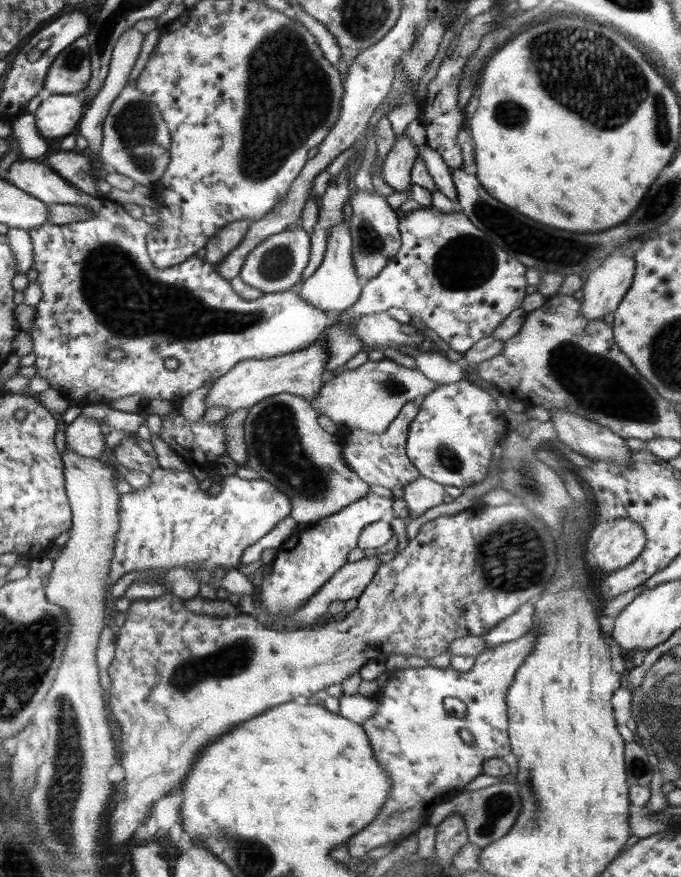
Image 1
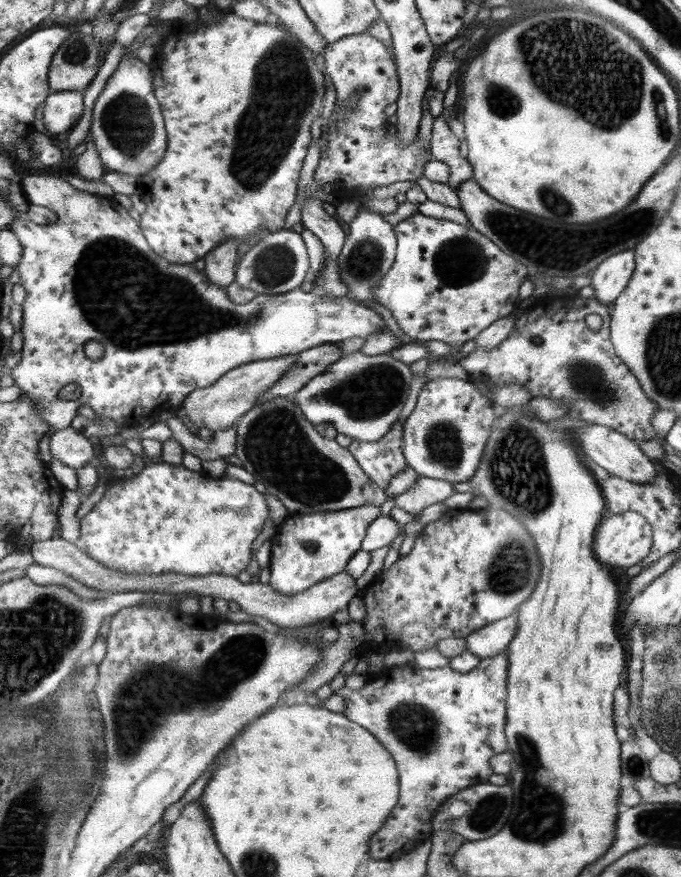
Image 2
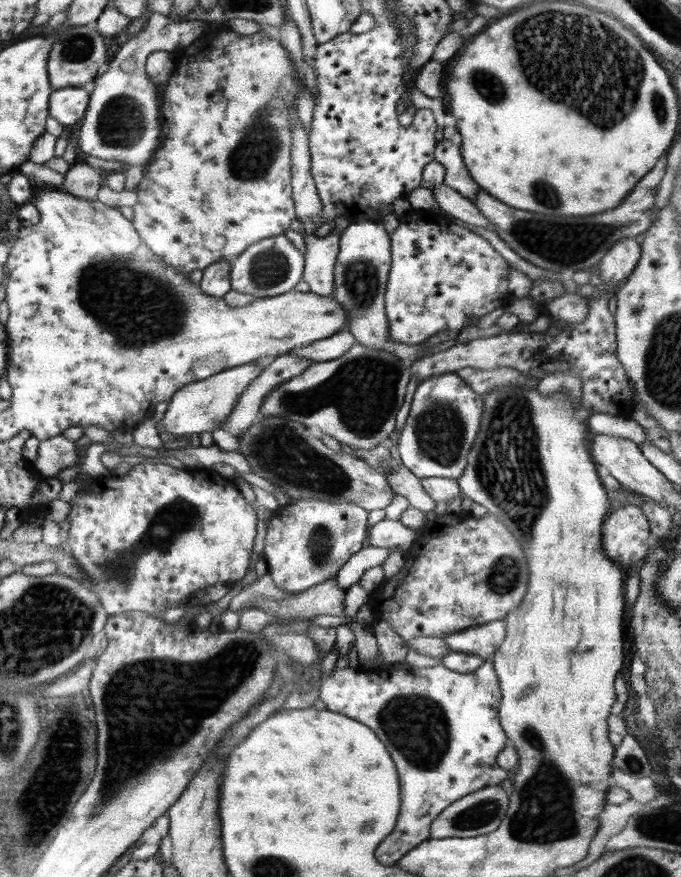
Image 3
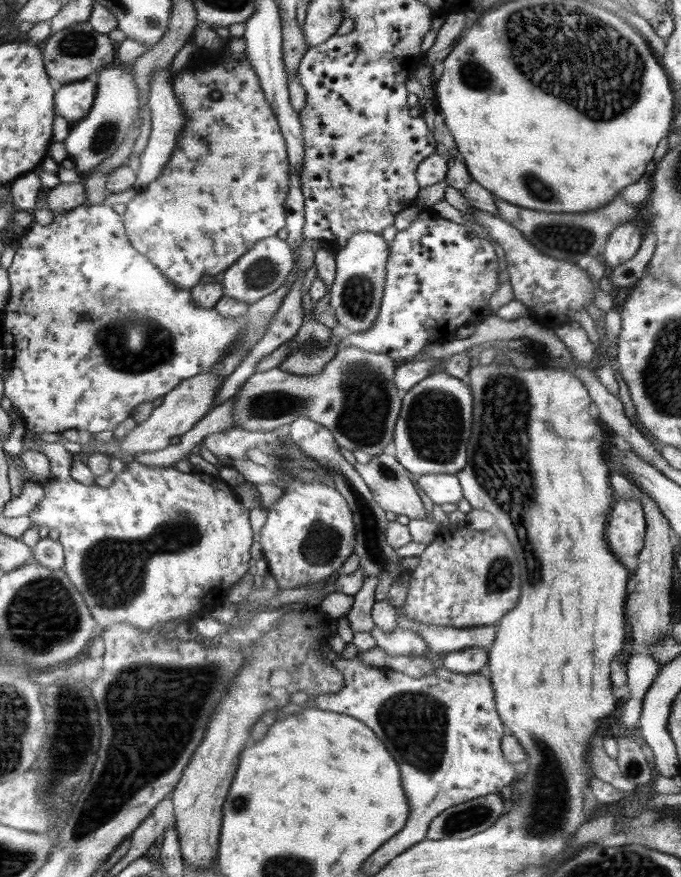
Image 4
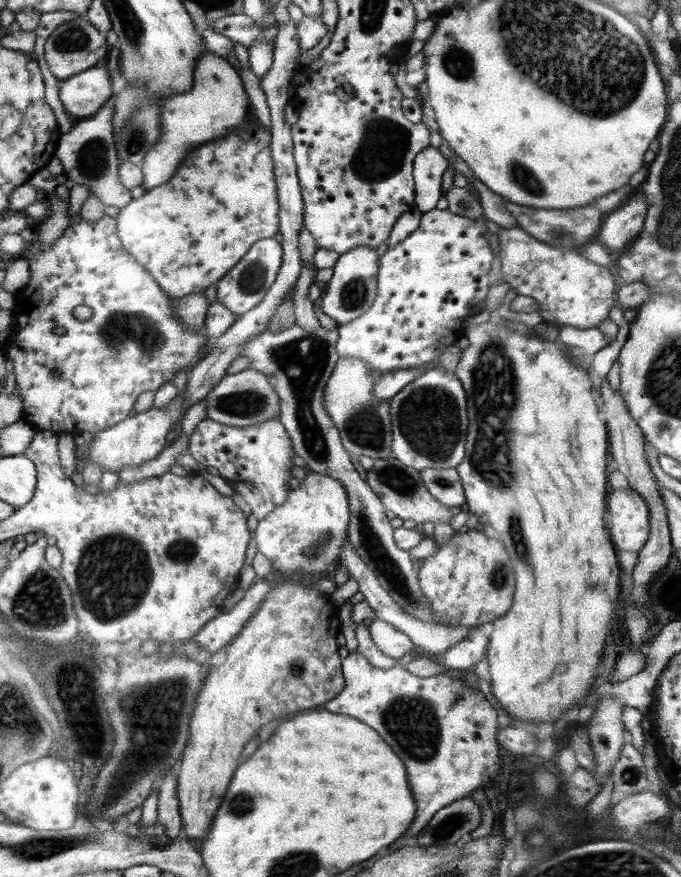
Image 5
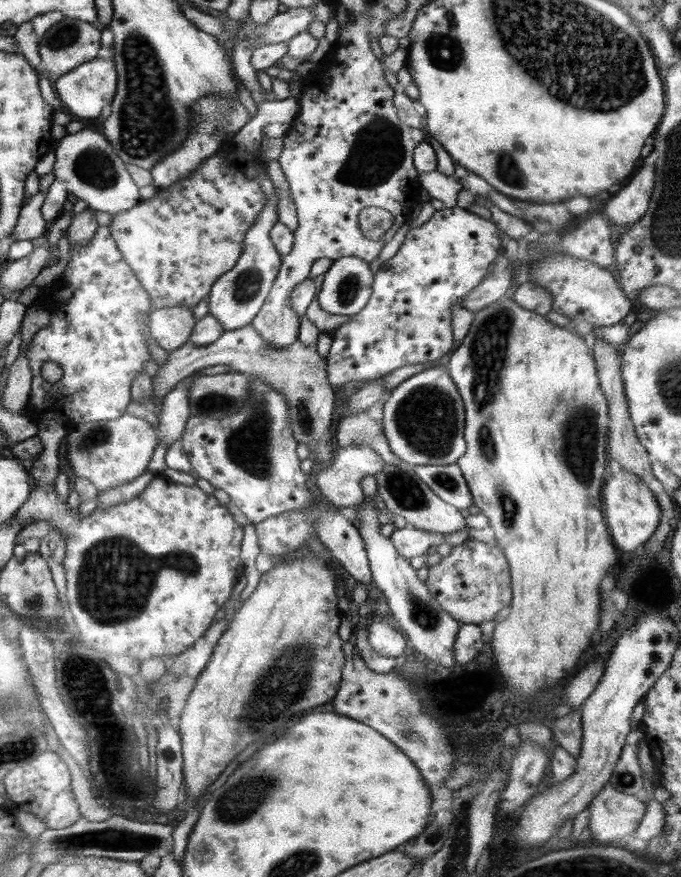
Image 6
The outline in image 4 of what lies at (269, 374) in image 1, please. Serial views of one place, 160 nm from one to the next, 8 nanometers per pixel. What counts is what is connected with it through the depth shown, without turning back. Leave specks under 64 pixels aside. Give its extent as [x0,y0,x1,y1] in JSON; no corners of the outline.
[111,373,223,455]

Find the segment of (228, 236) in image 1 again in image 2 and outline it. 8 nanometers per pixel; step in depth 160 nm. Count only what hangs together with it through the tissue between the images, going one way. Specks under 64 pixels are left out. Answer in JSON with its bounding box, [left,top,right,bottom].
[204,239,241,289]

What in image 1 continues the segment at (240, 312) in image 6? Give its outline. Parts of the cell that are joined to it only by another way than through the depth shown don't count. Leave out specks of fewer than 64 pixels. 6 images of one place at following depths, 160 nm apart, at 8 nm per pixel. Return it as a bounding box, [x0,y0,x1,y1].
[239,226,311,293]

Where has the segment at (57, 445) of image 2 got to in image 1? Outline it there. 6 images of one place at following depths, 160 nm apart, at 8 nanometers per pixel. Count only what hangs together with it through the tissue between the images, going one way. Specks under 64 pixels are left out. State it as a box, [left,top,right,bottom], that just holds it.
[65,416,110,458]

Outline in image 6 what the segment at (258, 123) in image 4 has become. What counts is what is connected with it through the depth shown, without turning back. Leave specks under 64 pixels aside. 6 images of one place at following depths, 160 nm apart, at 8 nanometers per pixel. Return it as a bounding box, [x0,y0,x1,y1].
[109,142,268,312]

